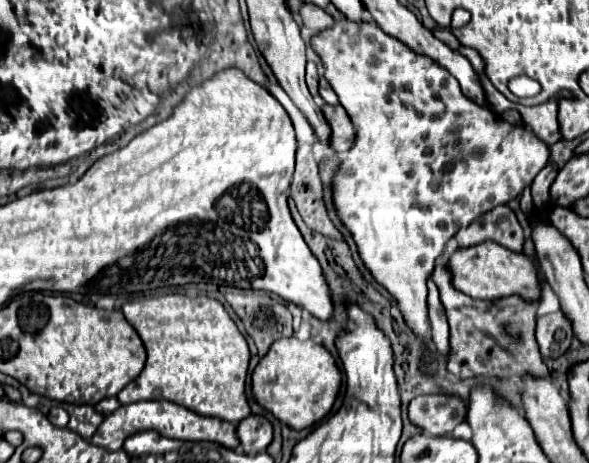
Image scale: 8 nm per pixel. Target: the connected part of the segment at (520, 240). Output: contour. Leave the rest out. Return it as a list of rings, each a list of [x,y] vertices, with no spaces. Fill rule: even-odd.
[[[495,206],[493,210],[485,212],[477,220],[473,220],[467,228],[461,228],[455,234],[459,248],[477,246],[483,240],[493,240],[513,252],[523,252],[525,236],[523,228],[517,222],[517,216],[509,206]]]

